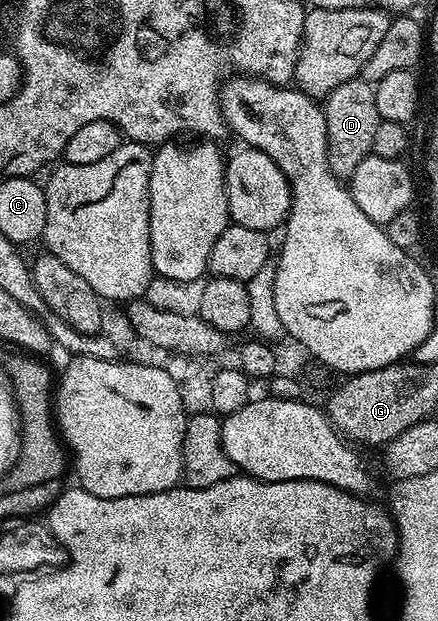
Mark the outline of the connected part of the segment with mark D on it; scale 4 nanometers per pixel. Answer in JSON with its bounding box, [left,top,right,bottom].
[324,76,380,180]

